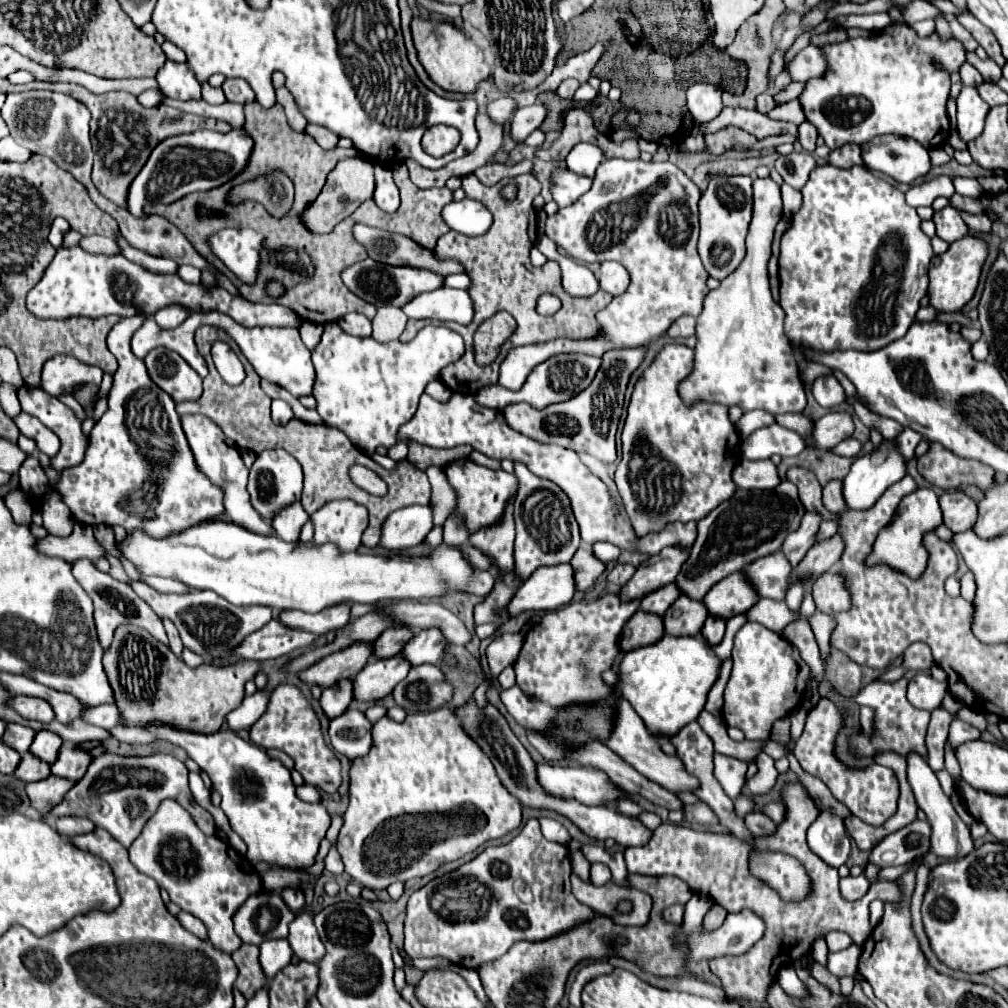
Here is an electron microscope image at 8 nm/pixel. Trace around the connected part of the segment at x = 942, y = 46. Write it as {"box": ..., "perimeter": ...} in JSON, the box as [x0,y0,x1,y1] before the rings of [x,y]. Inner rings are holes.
{"box":[799,24,965,150],"perimeter":[[[891,24],[881,32],[875,32],[871,38],[851,38],[841,44],[827,44],[823,46],[823,52],[827,56],[829,70],[823,78],[809,80],[799,100],[807,120],[817,126],[819,136],[825,138],[825,144],[831,150],[847,142],[863,144],[879,134],[909,136],[923,144],[927,150],[941,146],[949,138],[951,124],[945,112],[945,102],[951,88],[949,72],[959,70],[959,66],[965,62],[965,48],[961,42],[955,38],[943,42],[937,34],[931,38],[919,38],[907,24]],[[935,62],[941,62],[943,68],[949,70],[937,70]]]}

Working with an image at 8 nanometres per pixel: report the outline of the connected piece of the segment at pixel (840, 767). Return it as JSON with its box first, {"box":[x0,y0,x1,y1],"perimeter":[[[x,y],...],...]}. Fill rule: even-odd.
{"box":[795,698,899,826],"perimeter":[[[821,698],[819,704],[807,714],[805,730],[795,746],[795,758],[799,760],[803,770],[821,778],[835,796],[835,800],[845,804],[853,816],[861,818],[871,826],[881,826],[897,810],[899,780],[895,772],[879,764],[871,764],[867,768],[847,768],[843,762],[839,762],[835,756],[835,738],[841,728],[843,728],[843,712],[833,702]]]}

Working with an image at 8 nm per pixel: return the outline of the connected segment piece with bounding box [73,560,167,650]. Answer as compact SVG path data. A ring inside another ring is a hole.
M77 560L77 562L73 562L73 574L75 574L75 578L79 580L79 584L83 586L83 590L91 596L91 600L95 604L95 626L97 626L97 634L99 634L101 646L105 650L111 644L115 628L119 624L127 624L127 622L145 628L151 636L155 636L157 640L161 640L163 644L167 644L167 634L165 634L161 618L151 610L151 606L145 600L141 600L133 592L133 588L129 584L121 584L121 582L113 580L109 574L99 572L91 560Z

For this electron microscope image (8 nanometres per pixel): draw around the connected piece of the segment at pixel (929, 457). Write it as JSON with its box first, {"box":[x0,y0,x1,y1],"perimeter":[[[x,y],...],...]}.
{"box":[917,442,995,490],"perimeter":[[[931,442],[929,450],[917,458],[917,470],[929,484],[941,490],[957,490],[965,486],[987,490],[995,482],[993,468],[987,468],[977,460],[955,456],[951,450],[935,442]]]}

